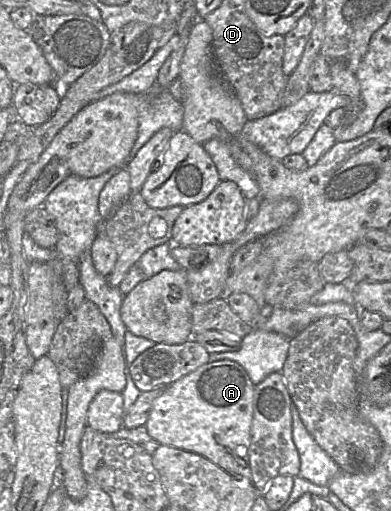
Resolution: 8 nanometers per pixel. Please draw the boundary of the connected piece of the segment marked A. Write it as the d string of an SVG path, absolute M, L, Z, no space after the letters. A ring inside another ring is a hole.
M231 360L209 362L164 388L164 392L153 402L145 427L160 445L201 455L233 478L252 482L249 446L254 387L247 372L238 363Z

